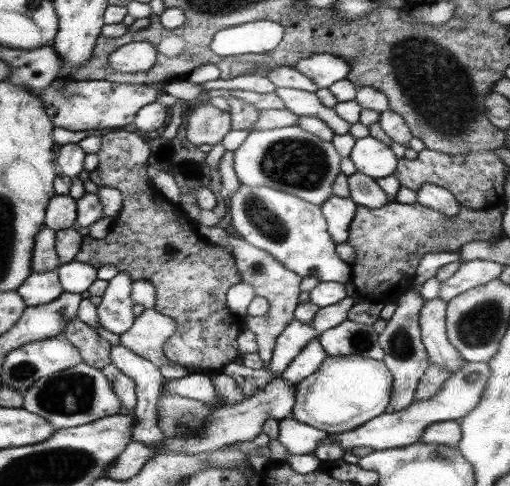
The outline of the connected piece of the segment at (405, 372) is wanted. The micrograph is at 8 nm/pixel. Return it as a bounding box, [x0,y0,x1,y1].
[378,290,428,413]

